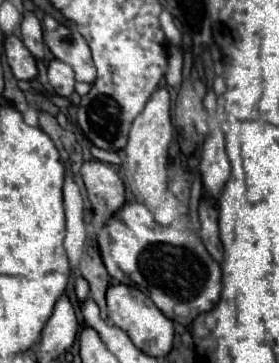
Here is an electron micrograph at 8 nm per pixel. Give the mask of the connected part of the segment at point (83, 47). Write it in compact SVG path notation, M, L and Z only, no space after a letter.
M59 25L55 31L45 31L43 39L57 59L73 67L77 81L85 83L95 81L95 65L91 59L91 49L87 41L77 33L77 29Z

